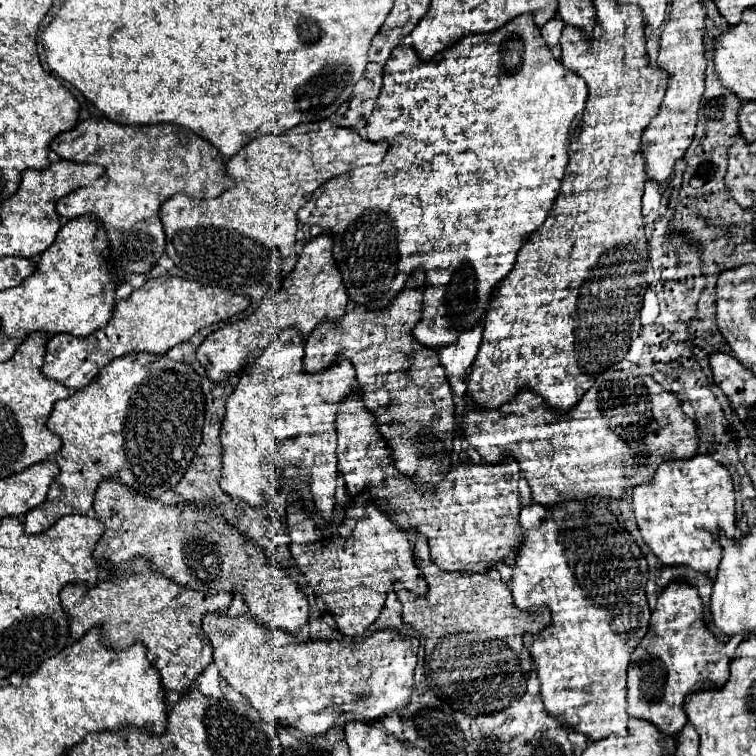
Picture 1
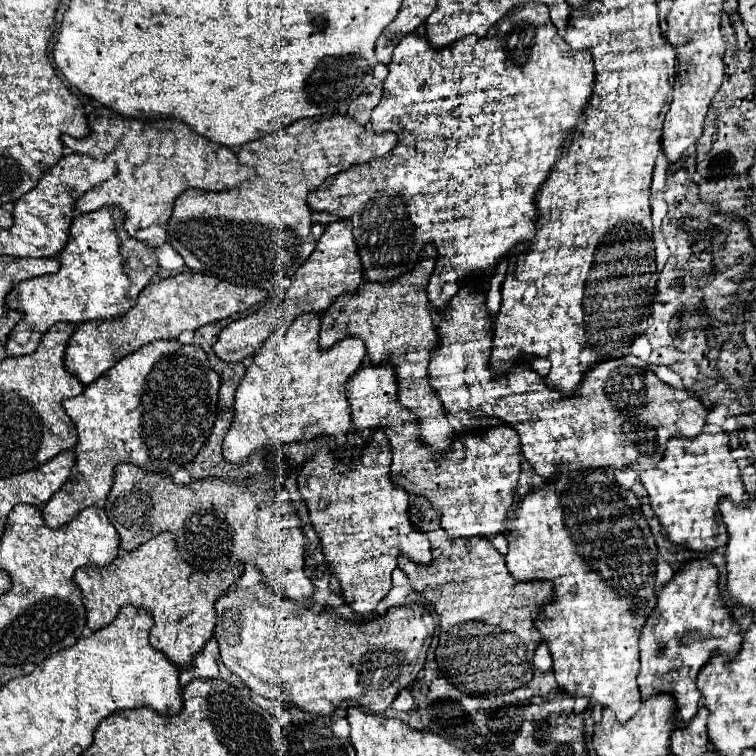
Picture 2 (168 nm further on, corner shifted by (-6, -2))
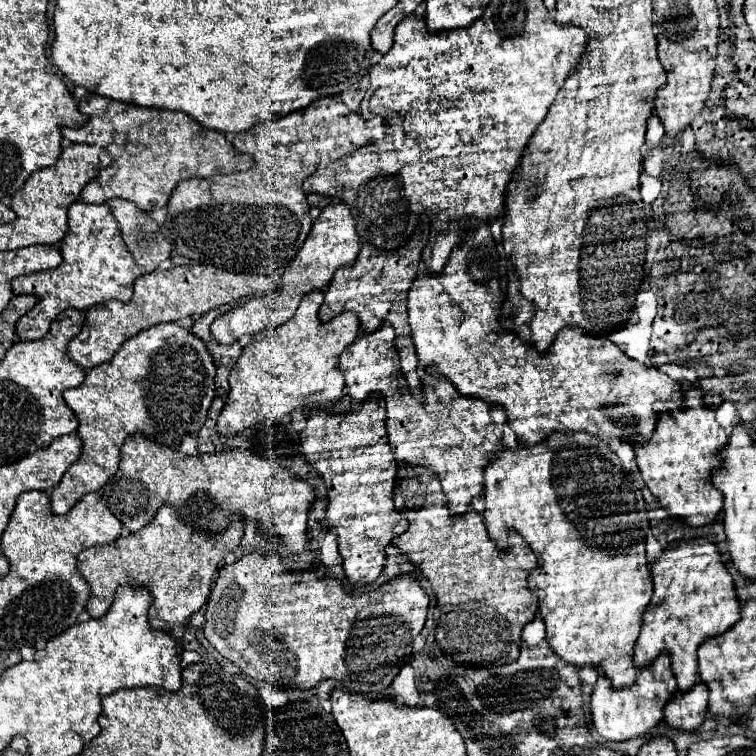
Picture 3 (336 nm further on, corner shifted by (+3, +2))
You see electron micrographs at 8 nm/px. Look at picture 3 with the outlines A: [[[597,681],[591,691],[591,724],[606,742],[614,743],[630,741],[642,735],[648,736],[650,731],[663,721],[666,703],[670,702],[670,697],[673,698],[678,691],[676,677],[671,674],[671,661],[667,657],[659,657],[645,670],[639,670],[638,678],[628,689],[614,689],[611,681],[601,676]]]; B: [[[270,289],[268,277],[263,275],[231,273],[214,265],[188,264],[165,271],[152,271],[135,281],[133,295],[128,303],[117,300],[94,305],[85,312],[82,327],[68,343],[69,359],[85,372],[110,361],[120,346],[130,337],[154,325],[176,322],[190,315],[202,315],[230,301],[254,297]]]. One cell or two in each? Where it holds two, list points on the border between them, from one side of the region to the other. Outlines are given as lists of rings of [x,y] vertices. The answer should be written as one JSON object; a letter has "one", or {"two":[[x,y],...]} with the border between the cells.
{"A":"one","B":"one"}

